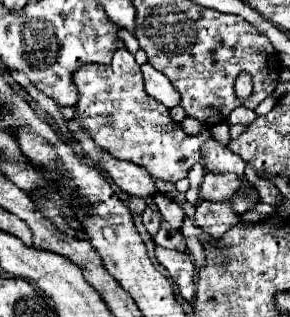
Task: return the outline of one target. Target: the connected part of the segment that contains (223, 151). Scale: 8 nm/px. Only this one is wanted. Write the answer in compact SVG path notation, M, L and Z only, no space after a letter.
M214 138L206 140L202 144L202 158L204 158L206 168L210 172L216 172L216 174L234 172L240 178L244 178L244 166L246 166L246 162L240 160L240 156L236 156L234 152L230 152L226 142L218 142Z

